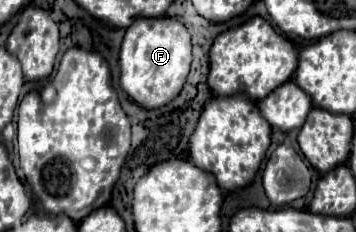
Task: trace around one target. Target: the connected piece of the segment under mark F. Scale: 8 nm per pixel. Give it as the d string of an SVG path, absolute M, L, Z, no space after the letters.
M170 16L138 18L126 28L120 48L120 86L142 108L158 108L182 90L192 62L192 44L186 26Z

